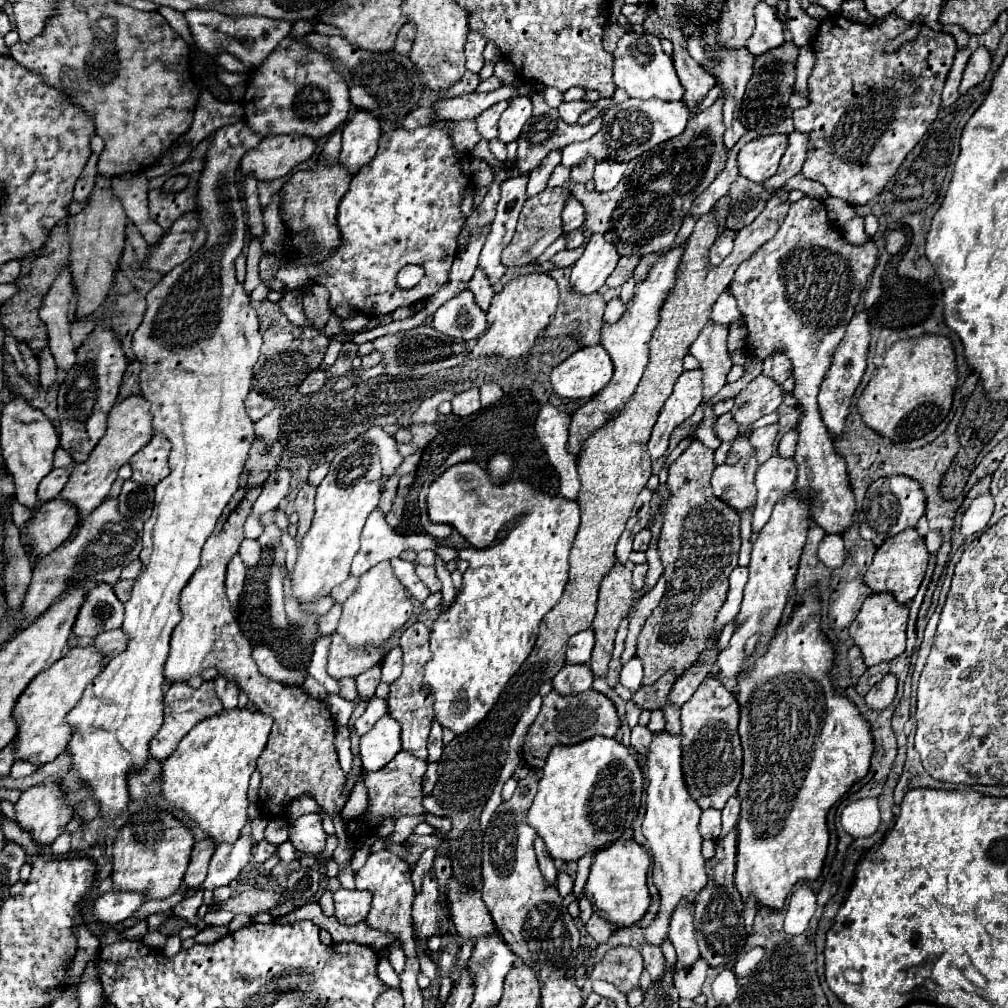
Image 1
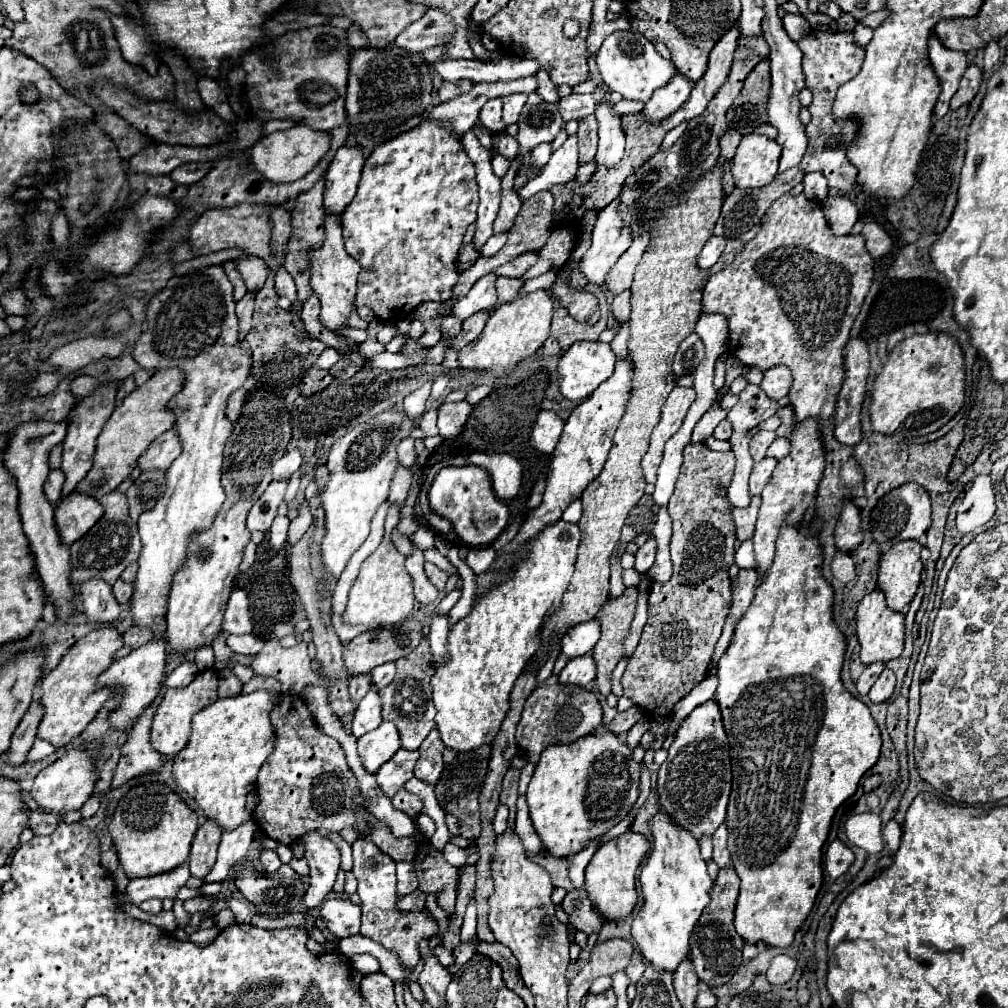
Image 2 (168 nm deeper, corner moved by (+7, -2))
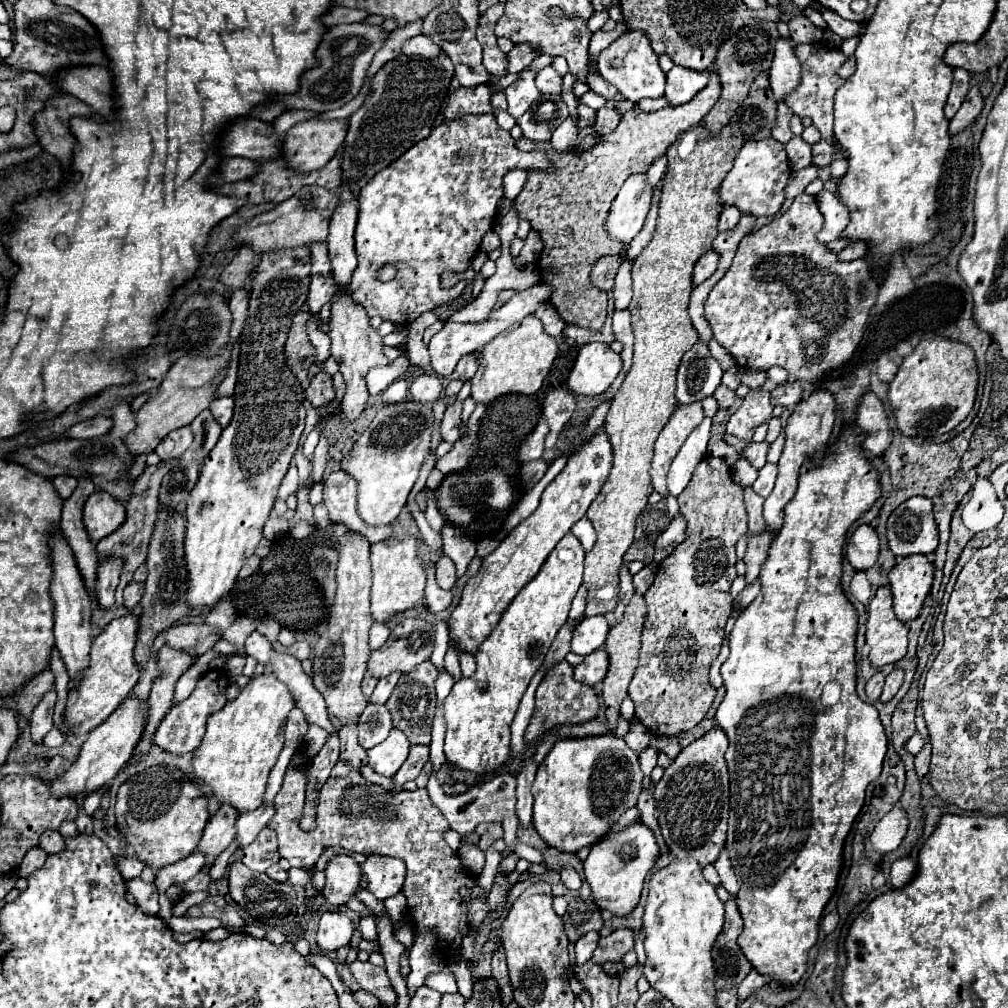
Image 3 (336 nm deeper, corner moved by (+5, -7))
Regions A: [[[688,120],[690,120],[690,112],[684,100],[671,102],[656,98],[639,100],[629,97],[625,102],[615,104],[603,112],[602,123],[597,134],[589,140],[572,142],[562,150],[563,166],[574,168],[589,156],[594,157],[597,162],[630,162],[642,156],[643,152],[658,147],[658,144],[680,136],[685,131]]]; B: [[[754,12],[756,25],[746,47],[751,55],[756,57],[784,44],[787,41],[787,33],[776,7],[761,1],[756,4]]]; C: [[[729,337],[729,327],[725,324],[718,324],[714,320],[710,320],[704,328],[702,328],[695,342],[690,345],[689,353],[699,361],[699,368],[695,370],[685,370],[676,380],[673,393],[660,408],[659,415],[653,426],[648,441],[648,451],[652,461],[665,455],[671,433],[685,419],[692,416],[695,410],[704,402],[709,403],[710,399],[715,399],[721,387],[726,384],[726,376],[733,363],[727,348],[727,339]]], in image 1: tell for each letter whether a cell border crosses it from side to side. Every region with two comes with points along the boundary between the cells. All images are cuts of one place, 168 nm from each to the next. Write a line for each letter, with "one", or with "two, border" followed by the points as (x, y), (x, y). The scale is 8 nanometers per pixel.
A: one
B: one
C: two, border (699, 367), (702, 374), (702, 396), (705, 401)

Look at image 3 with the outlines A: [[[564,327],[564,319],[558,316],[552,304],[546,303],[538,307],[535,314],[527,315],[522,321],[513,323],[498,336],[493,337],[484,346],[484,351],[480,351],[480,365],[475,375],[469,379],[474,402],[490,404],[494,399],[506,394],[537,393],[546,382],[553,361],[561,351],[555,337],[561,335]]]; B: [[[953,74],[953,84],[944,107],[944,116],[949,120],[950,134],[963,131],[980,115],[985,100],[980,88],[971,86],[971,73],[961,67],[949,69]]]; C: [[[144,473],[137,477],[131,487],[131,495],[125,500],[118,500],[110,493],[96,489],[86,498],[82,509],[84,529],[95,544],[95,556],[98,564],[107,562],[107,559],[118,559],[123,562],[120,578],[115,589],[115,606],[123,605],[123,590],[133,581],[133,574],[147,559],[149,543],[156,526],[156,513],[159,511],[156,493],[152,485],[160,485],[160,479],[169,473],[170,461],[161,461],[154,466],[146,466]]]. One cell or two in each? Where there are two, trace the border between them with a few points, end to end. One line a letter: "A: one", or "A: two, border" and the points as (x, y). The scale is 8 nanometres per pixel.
A: two, border (535, 313), (544, 329), (554, 337)
B: two, border (970, 85), (961, 105), (948, 119)
C: two, border (121, 501), (125, 517), (117, 527), (100, 538), (95, 544)

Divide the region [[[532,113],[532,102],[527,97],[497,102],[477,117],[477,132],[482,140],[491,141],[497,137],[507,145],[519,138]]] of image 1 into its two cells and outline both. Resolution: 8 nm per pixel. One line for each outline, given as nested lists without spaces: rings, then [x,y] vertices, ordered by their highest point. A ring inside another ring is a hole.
[[[516,97],[509,101],[509,106],[503,111],[498,121],[497,139],[509,144],[519,138],[523,125],[531,119],[532,102],[527,97]]]
[[[503,100],[491,105],[476,119],[477,132],[482,140],[491,141],[498,136],[498,121],[503,111],[509,106],[509,101]]]

